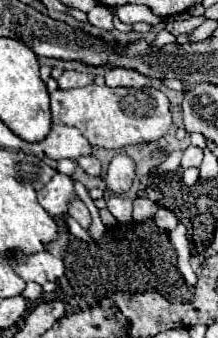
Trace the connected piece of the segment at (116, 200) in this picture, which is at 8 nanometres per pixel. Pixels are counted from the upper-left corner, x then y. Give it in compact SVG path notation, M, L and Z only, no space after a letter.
M113 194L113 196L107 200L107 208L109 208L109 212L111 212L119 222L131 220L131 202L125 200L125 196Z

